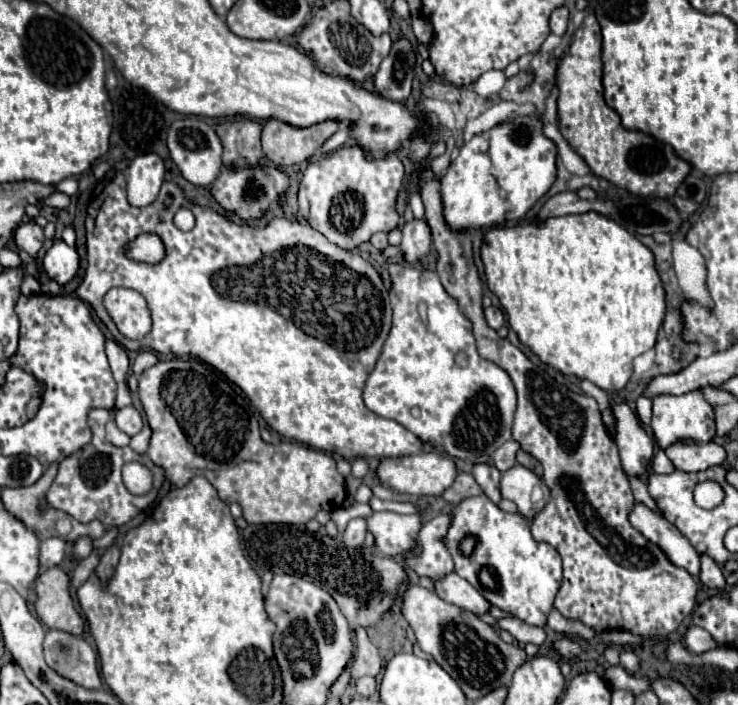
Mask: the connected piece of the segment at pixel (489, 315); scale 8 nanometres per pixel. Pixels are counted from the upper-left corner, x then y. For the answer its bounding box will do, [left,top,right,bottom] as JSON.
[484,307,504,329]

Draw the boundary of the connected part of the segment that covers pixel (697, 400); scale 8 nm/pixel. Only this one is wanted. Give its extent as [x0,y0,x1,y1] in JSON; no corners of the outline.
[652,391,716,449]

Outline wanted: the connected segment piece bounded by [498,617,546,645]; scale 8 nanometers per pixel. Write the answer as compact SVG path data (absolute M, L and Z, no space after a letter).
M516 617L510 619L498 619L498 625L506 629L518 643L536 643L542 645L546 641L546 631L542 627L530 627L528 623L522 623Z

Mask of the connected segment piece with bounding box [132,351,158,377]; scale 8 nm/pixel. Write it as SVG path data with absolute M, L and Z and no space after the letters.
M138 351L136 359L134 359L134 365L132 365L132 371L134 371L134 375L138 377L138 375L140 375L144 369L152 367L156 361L158 361L158 357L156 357L152 351Z

